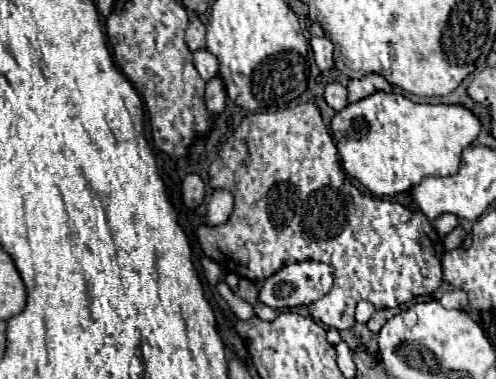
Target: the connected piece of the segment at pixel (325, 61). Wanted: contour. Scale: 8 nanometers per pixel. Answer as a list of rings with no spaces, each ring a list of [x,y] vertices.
[[[312,36],[310,38],[310,46],[312,46],[314,60],[316,60],[316,64],[318,64],[320,70],[328,70],[328,68],[334,66],[334,60],[332,60],[334,46],[332,46],[332,42],[328,38],[324,38],[324,36],[320,36],[320,38]]]

